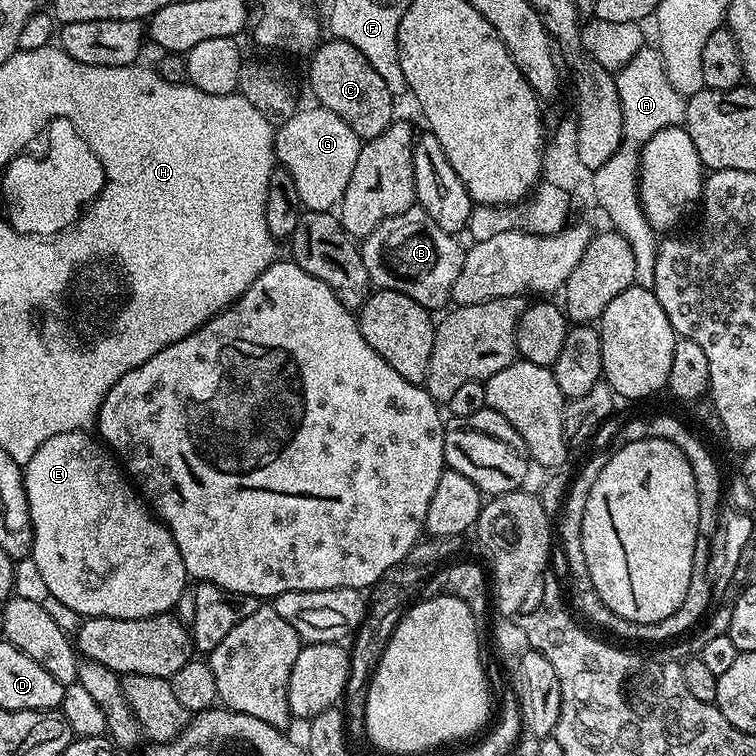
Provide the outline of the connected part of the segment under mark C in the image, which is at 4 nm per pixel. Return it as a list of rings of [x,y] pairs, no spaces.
[[[328,38],[312,53],[310,63],[312,65],[308,68],[308,80],[316,95],[315,103],[338,114],[338,118],[342,118],[342,122],[346,122],[346,126],[350,126],[350,130],[354,130],[361,141],[374,138],[391,126],[394,119],[394,97],[362,51],[350,42]]]

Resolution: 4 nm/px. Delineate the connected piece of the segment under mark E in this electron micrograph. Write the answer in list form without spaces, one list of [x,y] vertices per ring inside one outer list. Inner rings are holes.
[[[87,431],[67,432],[66,434],[54,434],[54,438],[46,438],[38,450],[34,450],[34,458],[30,458],[23,465],[24,489],[26,490],[26,502],[32,519],[32,550],[30,561],[36,567],[44,588],[64,608],[77,612],[80,618],[90,616],[105,616],[106,618],[150,618],[163,612],[171,613],[175,609],[179,596],[184,588],[189,587],[190,577],[182,554],[170,534],[170,530],[154,515],[151,507],[138,495],[137,489],[130,483],[129,477],[122,471],[121,465],[114,459],[113,453],[95,435]]]

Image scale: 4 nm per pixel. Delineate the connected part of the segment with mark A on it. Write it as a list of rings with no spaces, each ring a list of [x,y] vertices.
[[[645,46],[637,53],[629,64],[615,73],[618,86],[618,98],[622,98],[622,126],[624,127],[624,143],[610,158],[610,162],[602,162],[591,173],[592,196],[596,204],[608,215],[611,227],[630,242],[630,250],[634,253],[635,287],[651,288],[654,286],[654,262],[658,258],[658,233],[650,226],[646,214],[640,205],[640,150],[651,136],[658,130],[666,130],[683,125],[685,97],[674,90],[670,78],[666,76],[664,63],[655,47]]]

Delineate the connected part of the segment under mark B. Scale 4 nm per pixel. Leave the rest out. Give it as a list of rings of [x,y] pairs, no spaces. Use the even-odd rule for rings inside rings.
[[[413,206],[406,209],[402,214],[394,214],[386,218],[379,226],[366,237],[363,237],[359,245],[362,254],[362,262],[366,266],[368,276],[377,289],[398,290],[398,294],[406,294],[406,298],[414,298],[422,307],[429,310],[437,310],[452,298],[452,287],[458,278],[458,274],[464,265],[465,249],[460,248],[460,244],[455,235],[444,232],[430,214],[426,214],[424,209]]]

